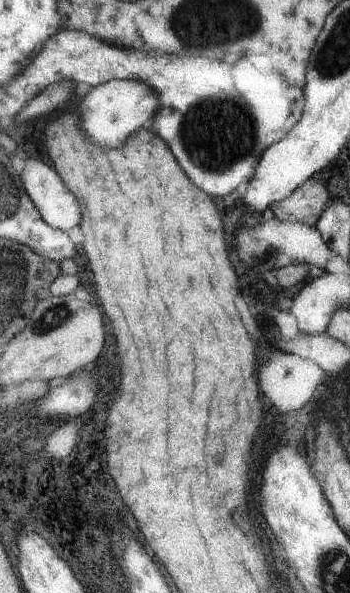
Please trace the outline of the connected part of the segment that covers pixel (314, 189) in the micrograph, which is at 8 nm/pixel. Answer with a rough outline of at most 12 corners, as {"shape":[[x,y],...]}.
{"shape":[[308,179],[270,208],[281,221],[316,227],[329,199],[317,179]]}

